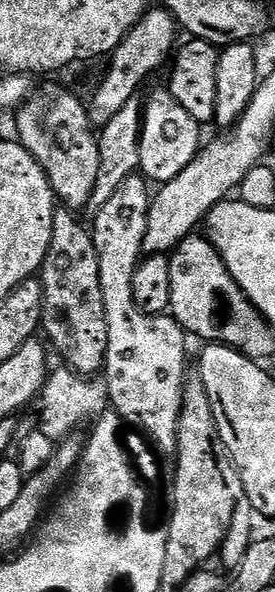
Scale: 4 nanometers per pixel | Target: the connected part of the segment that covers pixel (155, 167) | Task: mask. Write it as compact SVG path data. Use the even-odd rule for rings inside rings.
M168 89L157 90L149 99L143 102L143 117L141 119L141 143L139 144L139 170L150 183L160 184L175 180L191 160L195 160L197 151L203 145L201 138L202 127L175 100L175 96L169 94Z

